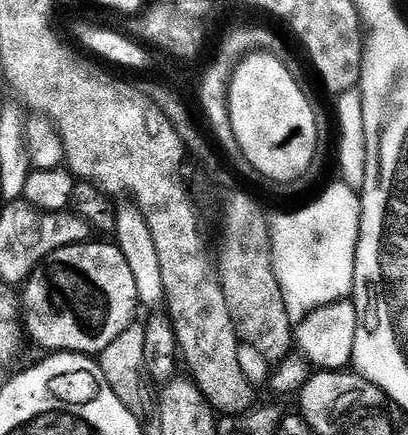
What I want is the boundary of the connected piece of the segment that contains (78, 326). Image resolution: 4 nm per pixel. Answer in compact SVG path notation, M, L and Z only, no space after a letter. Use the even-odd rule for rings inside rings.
M93 243L72 244L55 250L20 285L19 320L24 335L26 332L39 347L46 348L46 353L78 352L80 356L96 357L135 323L133 315L139 311L139 303L135 279L127 260L116 243Z

